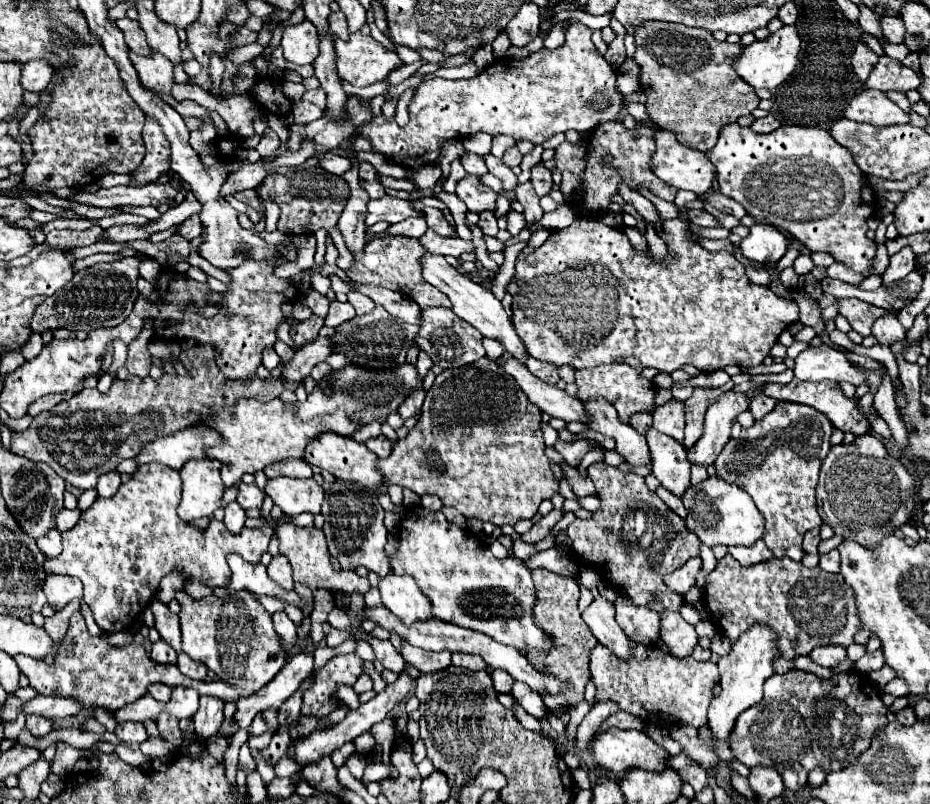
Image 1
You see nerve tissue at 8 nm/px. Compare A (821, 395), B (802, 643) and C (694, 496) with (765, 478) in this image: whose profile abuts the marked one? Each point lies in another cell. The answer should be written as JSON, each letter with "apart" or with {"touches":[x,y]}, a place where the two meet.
{"A":{"touches":[810,407]},"B":{"touches":[788,557]},"C":{"touches":[750,497]}}

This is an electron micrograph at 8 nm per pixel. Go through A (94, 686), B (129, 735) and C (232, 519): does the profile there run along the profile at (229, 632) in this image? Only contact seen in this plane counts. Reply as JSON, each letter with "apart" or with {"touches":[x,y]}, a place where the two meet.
{"A":{"touches":[229,684]},"B":"apart","C":"apart"}

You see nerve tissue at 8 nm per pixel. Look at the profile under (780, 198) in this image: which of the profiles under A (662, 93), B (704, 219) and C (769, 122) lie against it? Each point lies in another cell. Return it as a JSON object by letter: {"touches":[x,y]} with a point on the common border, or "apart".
{"A":{"touches":[718,135]},"B":"apart","C":{"touches":[764,132]}}

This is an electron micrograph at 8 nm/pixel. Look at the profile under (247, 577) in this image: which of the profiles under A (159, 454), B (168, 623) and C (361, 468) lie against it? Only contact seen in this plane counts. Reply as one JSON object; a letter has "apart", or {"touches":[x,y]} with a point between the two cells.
{"A":"apart","B":"apart","C":"apart"}

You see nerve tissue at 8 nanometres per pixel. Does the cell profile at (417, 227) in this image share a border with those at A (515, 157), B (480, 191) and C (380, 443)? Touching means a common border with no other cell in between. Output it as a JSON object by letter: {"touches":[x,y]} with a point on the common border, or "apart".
{"A":"apart","B":"apart","C":"apart"}

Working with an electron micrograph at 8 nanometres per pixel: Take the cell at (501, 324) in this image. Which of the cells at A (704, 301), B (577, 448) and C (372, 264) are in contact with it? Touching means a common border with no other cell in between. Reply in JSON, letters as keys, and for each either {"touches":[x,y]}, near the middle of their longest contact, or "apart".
{"A":{"touches":[520,339]},"B":"apart","C":{"touches":[431,283]}}

